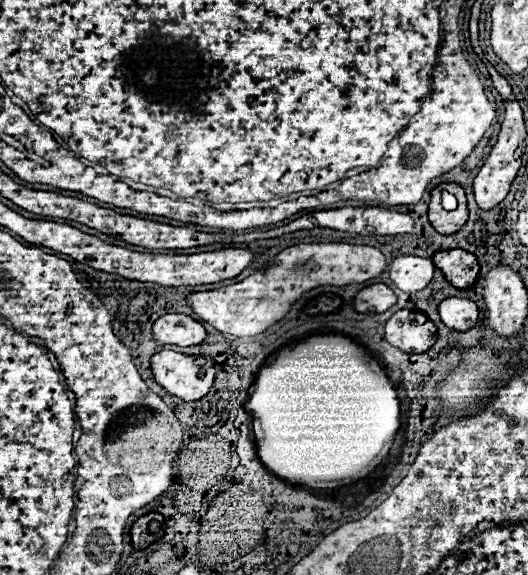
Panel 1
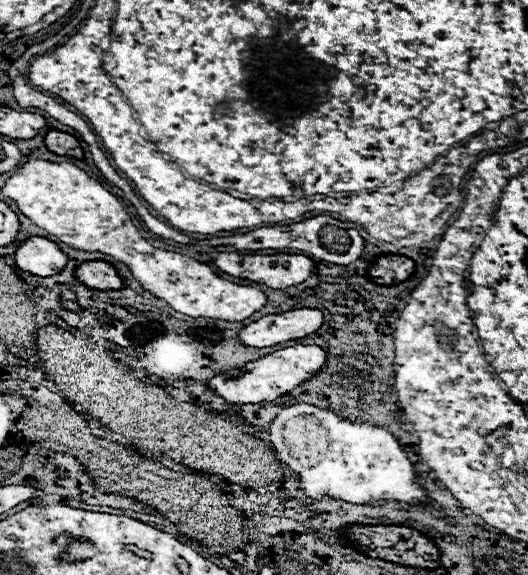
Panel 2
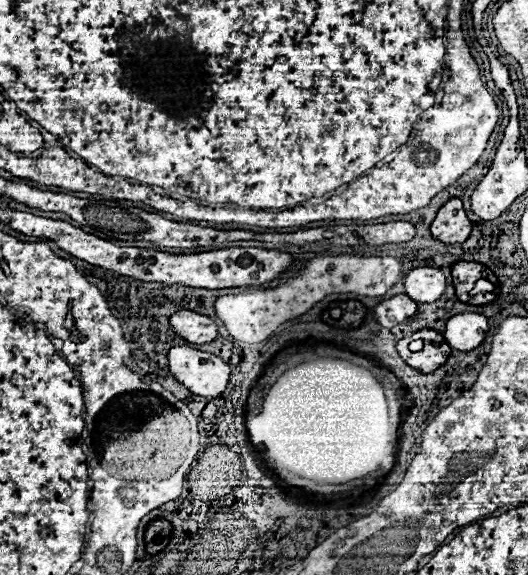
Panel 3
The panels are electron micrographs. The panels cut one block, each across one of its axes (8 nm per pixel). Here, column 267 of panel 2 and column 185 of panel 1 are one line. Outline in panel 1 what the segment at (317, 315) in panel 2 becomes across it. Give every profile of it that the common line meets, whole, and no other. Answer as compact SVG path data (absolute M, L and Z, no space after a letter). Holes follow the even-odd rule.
M164 314L152 326L152 338L158 346L196 346L206 338L206 330L200 322L184 314Z

